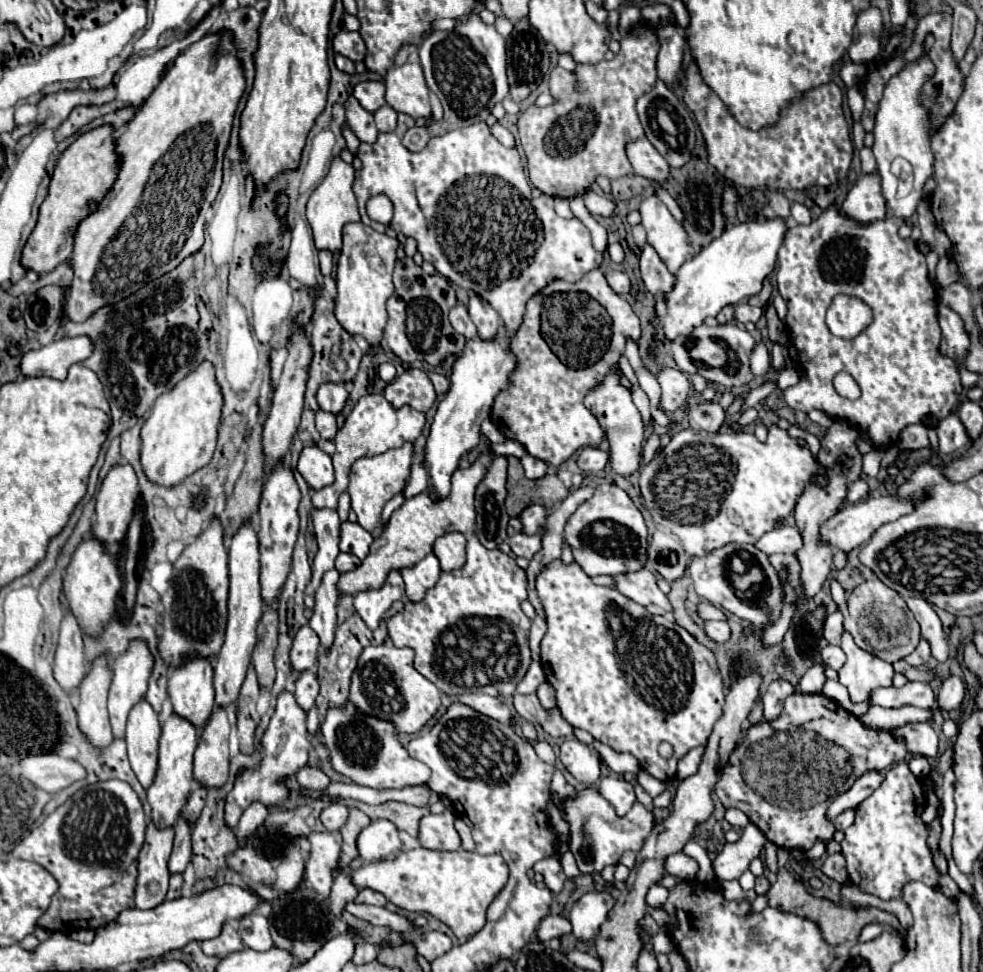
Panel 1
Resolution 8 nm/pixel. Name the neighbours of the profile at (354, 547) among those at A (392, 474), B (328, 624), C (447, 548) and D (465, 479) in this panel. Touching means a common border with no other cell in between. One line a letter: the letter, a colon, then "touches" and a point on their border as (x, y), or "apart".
A: touches (364, 528)
B: apart
C: apart
D: touches (368, 548)

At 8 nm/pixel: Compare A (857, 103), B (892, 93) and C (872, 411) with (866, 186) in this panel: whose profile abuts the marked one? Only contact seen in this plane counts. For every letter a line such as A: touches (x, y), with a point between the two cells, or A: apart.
A: apart
B: touches (881, 190)
C: touches (859, 221)

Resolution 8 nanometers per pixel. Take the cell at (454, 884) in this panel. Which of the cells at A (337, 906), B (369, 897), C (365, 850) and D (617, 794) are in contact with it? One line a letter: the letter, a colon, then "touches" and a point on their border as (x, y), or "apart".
A: touches (353, 881)
B: touches (377, 892)
C: touches (375, 861)
D: apart

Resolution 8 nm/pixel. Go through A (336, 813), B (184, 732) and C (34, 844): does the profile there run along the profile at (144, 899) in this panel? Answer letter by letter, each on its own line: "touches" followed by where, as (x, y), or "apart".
A: apart
B: touches (157, 827)
C: touches (137, 863)

